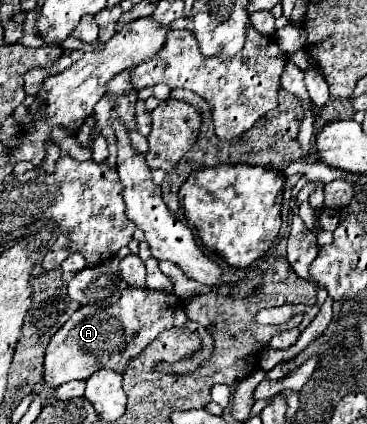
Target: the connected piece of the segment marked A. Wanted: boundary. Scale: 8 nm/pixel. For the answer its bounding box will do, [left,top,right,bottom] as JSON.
[44,287,212,387]

